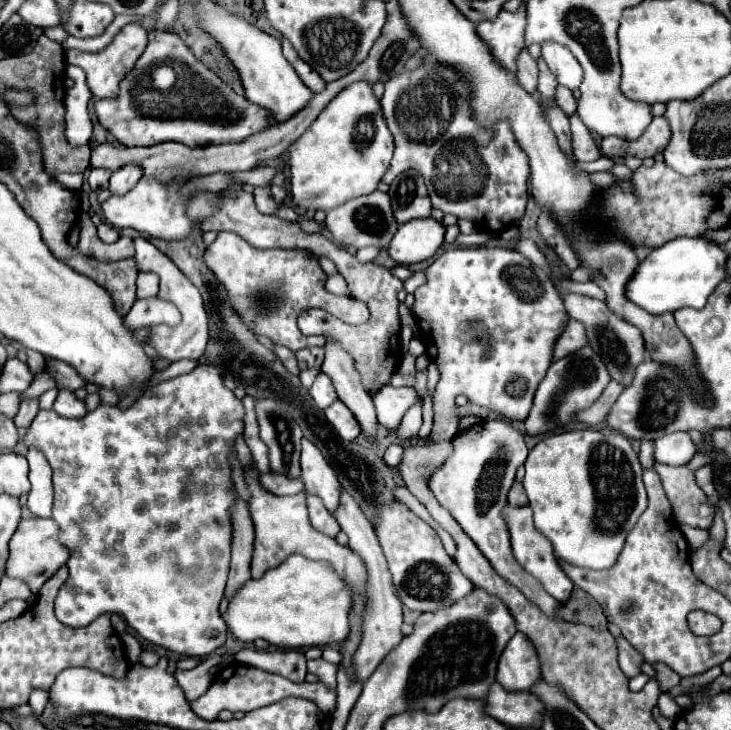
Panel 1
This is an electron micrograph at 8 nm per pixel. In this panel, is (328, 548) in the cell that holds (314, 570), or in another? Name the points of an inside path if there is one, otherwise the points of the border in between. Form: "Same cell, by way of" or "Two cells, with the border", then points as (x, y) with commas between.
Two cells, with the border (292, 555), (299, 554), (303, 555), (303, 557), (307, 557), (307, 559), (328, 561), (333, 566), (333, 569), (342, 578)

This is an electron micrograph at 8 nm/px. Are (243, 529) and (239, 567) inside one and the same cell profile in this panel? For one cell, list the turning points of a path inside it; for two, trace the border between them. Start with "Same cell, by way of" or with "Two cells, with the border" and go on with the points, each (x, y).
Same cell, by way of (244, 548)

